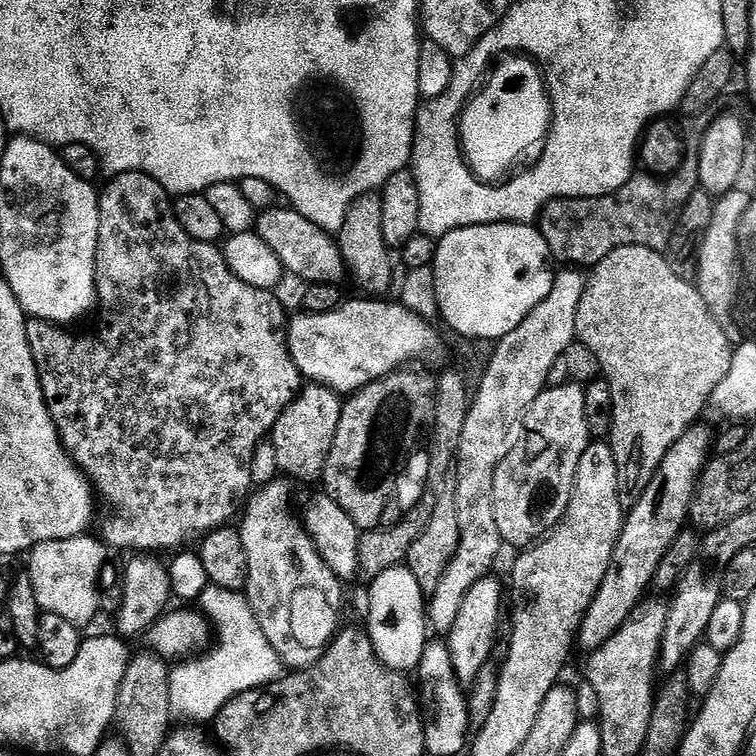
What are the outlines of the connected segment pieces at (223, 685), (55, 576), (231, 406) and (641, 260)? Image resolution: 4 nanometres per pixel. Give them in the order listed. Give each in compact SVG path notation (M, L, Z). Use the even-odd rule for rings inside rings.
M209 586L201 594L198 608L214 629L214 643L203 654L185 659L177 663L180 664L177 668L175 665L171 669L172 715L179 719L181 716L184 719L181 721L184 722L215 721L217 714L237 696L267 689L268 685L276 683L282 676L278 654L274 646L270 646L266 634L262 634L262 626L258 626L258 618L244 592L231 592L225 588ZM204 654L205 656L202 656Z
M85 534L65 540L42 542L27 553L26 574L30 582L34 582L34 598L38 598L41 613L58 614L58 618L66 618L66 622L74 622L77 626L85 626L99 614L106 548L93 536Z
M122 172L111 177L105 192L99 193L100 221L98 222L98 300L104 304L104 329L96 348L88 340L71 336L71 331L60 326L45 324L43 320L29 319L26 338L30 342L30 354L34 354L36 369L46 406L52 415L64 450L88 478L95 495L104 503L104 525L99 535L109 549L129 548L132 554L161 554L183 549L193 540L199 541L216 528L223 528L237 519L254 488L251 478L251 462L255 450L269 439L273 426L282 418L286 406L300 395L302 377L298 366L288 353L288 321L284 308L275 291L246 286L226 266L223 251L217 245L198 242L182 230L176 218L176 210L168 191L145 172Z
M644 246L616 248L610 254L606 254L606 258L602 258L602 262L598 262L591 269L588 286L582 296L582 303L578 306L576 339L590 349L594 358L598 358L603 379L610 382L610 394L614 394L614 422L612 423L610 443L614 450L614 462L618 462L618 486L621 493L624 494L632 491L635 493L641 487L642 482L654 478L658 466L662 466L662 458L666 458L666 454L672 449L674 442L678 442L678 438L687 434L689 428L697 423L696 419L703 414L704 407L713 403L716 393L720 390L721 382L724 381L730 370L734 351L734 345L726 338L722 326L718 326L718 322L710 314L706 302L702 302L700 291L697 290L695 283L691 279L683 280L668 265L668 260L664 255L663 251Z

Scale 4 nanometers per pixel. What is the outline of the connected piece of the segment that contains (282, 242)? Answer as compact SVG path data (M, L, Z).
M277 206L259 213L254 231L270 250L274 250L289 277L297 276L308 284L334 284L345 279L346 269L339 243L324 229L298 214L295 208Z

